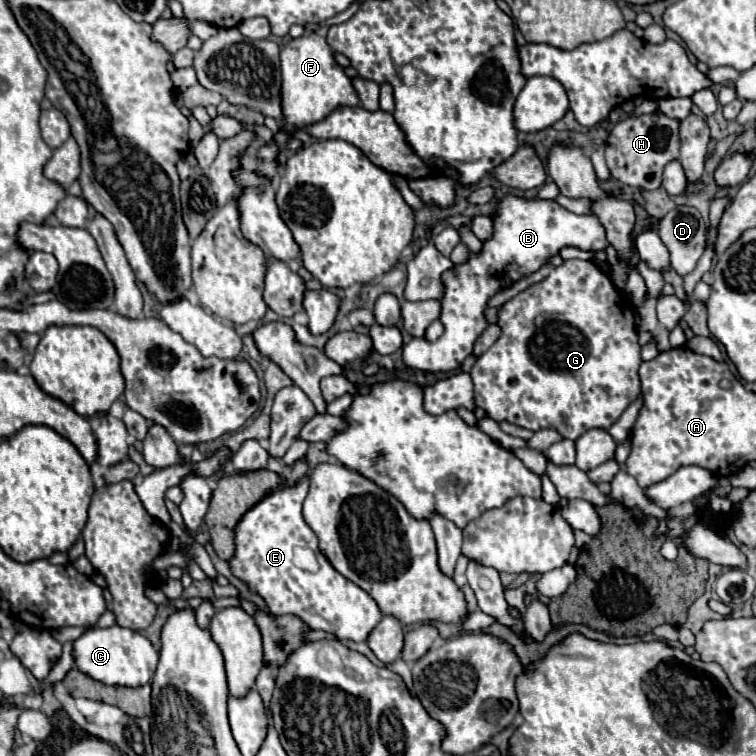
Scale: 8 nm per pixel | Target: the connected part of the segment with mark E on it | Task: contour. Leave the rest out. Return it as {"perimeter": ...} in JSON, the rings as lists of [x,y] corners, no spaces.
{"perimeter":[[[304,477],[294,487],[282,487],[270,493],[266,499],[254,505],[236,527],[236,555],[230,561],[230,569],[232,565],[236,565],[234,575],[246,581],[250,589],[258,591],[264,597],[270,613],[276,615],[294,613],[298,617],[304,617],[304,621],[308,621],[312,629],[322,629],[334,633],[338,639],[352,639],[356,643],[366,641],[370,631],[382,619],[382,611],[364,589],[360,589],[356,583],[348,581],[334,569],[330,569],[328,559],[318,551],[318,539],[302,519],[302,503],[306,499],[306,493],[308,493],[308,477]]]}

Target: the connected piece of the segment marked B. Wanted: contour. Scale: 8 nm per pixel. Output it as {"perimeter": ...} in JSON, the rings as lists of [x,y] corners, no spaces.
{"perimeter":[[[504,197],[498,205],[498,215],[494,217],[494,235],[482,245],[480,255],[470,255],[468,263],[456,265],[452,273],[444,273],[444,299],[440,321],[444,323],[444,333],[436,341],[412,339],[402,347],[402,359],[408,367],[440,373],[456,371],[462,361],[472,353],[474,341],[486,329],[484,309],[488,297],[510,287],[518,279],[540,269],[548,257],[558,255],[566,245],[574,245],[586,251],[606,249],[608,241],[604,237],[604,227],[596,215],[576,215],[562,209],[556,201],[534,201],[520,197]]]}

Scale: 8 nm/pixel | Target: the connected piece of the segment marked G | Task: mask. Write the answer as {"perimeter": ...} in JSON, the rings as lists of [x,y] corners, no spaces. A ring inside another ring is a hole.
{"perimeter":[[[564,259],[562,265],[554,267],[550,271],[550,275],[546,279],[542,279],[540,283],[530,285],[528,289],[520,291],[516,297],[512,297],[510,301],[506,301],[500,309],[498,309],[498,327],[500,327],[500,337],[496,339],[496,343],[482,353],[476,363],[472,365],[470,377],[474,383],[474,405],[484,409],[484,413],[488,417],[492,417],[494,421],[508,421],[512,425],[530,429],[530,431],[540,431],[546,427],[556,429],[564,439],[572,439],[576,441],[582,433],[586,433],[592,427],[600,427],[600,429],[610,429],[620,415],[624,413],[624,409],[640,395],[640,379],[638,379],[638,367],[642,363],[640,359],[640,343],[638,343],[638,333],[636,333],[636,309],[626,299],[622,299],[622,295],[618,293],[618,289],[614,287],[614,283],[610,281],[610,277],[592,261],[582,261],[582,259]]]}

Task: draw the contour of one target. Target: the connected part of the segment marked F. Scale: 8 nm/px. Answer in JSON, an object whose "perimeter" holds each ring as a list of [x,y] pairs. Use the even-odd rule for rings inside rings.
{"perimeter":[[[312,33],[308,37],[292,39],[280,51],[280,61],[282,61],[284,119],[290,127],[302,129],[304,125],[310,125],[310,123],[324,119],[336,107],[360,103],[358,93],[356,93],[350,77],[344,73],[344,67],[340,67],[336,63],[334,51],[328,45],[326,37]]]}

